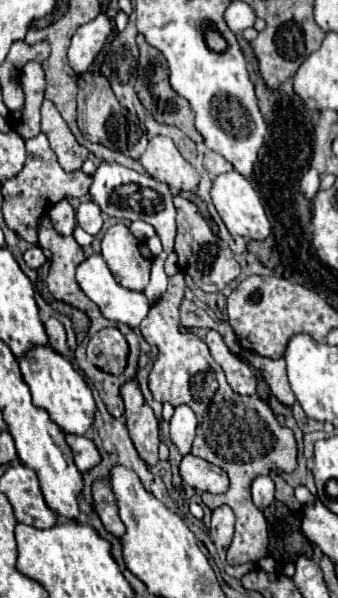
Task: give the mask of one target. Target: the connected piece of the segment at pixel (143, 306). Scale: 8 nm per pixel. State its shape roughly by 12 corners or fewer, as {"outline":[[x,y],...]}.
{"outline":[[101,255],[77,269],[77,283],[101,315],[135,329],[147,297],[121,287]]}

